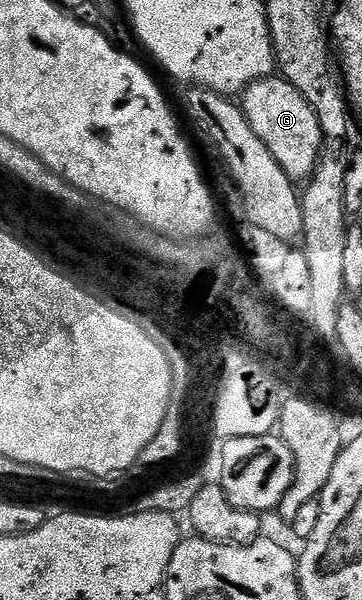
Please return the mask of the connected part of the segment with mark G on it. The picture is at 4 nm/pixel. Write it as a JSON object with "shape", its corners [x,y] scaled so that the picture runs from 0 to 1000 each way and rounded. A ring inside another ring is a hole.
{"shape":[[[746,128],[710,132],[671,153],[671,183],[693,215],[749,248],[749,262],[812,302],[843,302],[865,290],[865,283],[892,257],[892,227],[881,198],[870,195],[870,182],[790,132]]]}

